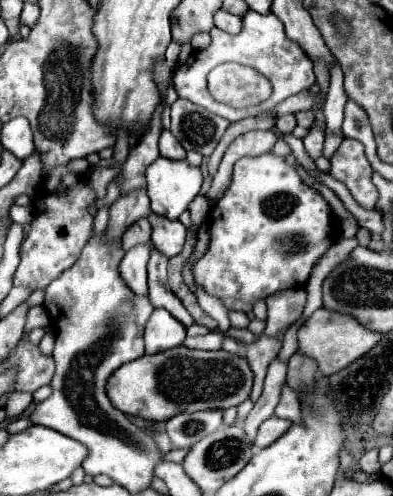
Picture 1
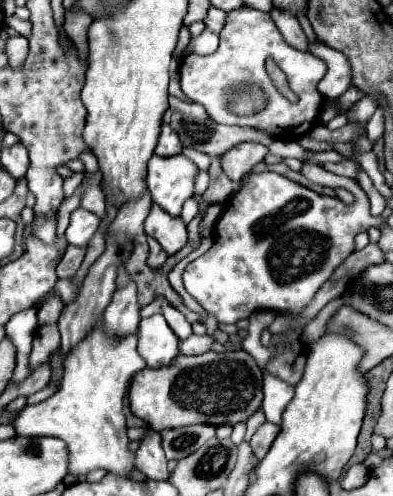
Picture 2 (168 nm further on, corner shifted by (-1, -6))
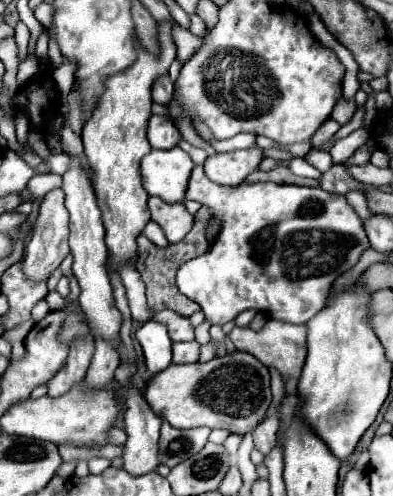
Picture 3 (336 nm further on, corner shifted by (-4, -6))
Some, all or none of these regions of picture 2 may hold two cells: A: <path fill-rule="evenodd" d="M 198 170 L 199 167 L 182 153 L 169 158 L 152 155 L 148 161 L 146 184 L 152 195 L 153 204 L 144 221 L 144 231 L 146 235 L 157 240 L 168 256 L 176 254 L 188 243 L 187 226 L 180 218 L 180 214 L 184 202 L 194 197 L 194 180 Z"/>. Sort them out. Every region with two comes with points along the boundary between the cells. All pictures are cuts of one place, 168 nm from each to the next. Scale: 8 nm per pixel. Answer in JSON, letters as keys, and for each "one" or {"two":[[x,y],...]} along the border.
{"A":{"two":[[153,203],[155,202],[167,213],[179,217]]}}

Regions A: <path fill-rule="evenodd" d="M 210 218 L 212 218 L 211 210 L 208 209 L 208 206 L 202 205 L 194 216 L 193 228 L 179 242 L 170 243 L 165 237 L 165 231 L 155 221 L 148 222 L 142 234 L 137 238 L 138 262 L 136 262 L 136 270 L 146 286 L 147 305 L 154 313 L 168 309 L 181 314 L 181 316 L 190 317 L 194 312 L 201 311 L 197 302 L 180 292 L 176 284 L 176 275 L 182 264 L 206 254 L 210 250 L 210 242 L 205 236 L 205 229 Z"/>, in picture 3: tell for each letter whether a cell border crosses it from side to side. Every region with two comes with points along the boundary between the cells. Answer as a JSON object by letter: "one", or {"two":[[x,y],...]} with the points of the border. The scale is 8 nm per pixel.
{"A":{"two":[[142,234],[159,246],[170,243]]}}

